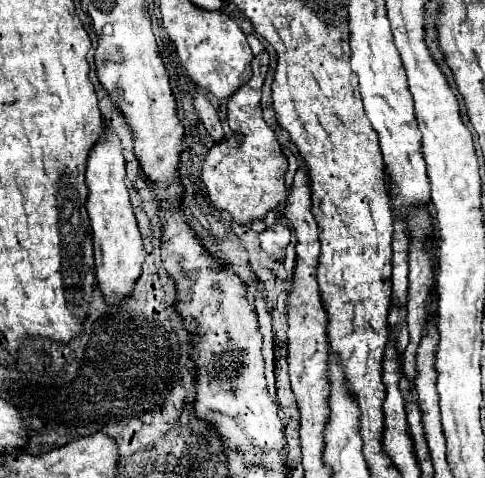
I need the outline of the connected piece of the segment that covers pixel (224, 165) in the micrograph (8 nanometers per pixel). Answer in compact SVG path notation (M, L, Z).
M266 51L254 57L252 69L252 79L242 89L238 89L232 99L228 99L228 123L232 135L208 151L202 173L214 207L230 213L240 225L250 225L254 219L264 219L268 211L278 209L288 199L288 187L284 179L288 171L288 159L282 153L276 133L266 125L260 102L264 77L268 73Z

